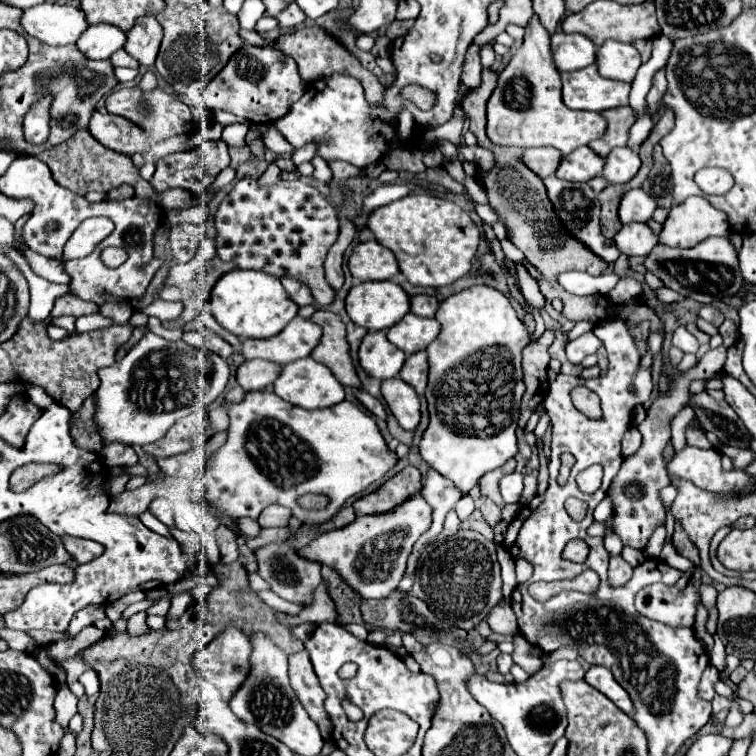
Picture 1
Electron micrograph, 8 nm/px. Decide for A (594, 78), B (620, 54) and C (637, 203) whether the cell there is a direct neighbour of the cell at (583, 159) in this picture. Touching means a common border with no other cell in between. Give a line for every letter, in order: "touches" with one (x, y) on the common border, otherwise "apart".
A: apart
B: apart
C: apart

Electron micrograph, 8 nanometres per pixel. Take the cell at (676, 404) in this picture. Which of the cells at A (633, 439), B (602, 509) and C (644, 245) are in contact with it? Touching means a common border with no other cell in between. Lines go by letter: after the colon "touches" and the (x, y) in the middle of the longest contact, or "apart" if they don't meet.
A: touches (640, 443)
B: touches (612, 504)
C: apart

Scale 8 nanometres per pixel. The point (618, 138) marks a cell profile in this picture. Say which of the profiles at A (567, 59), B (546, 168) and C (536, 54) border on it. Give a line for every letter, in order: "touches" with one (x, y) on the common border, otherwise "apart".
A: apart
B: apart
C: touches (604, 131)

